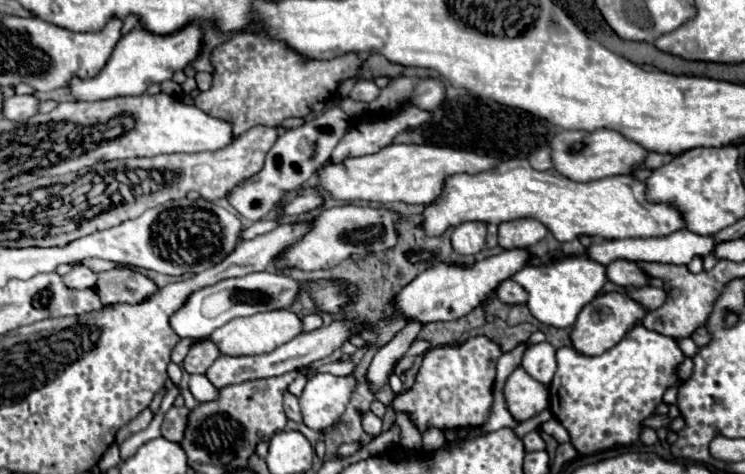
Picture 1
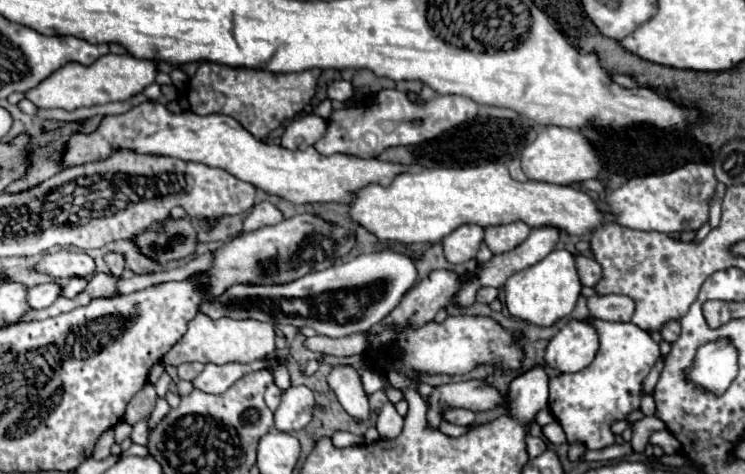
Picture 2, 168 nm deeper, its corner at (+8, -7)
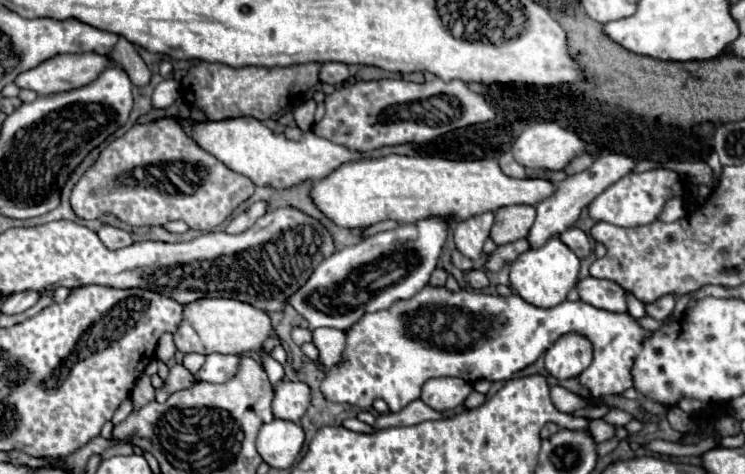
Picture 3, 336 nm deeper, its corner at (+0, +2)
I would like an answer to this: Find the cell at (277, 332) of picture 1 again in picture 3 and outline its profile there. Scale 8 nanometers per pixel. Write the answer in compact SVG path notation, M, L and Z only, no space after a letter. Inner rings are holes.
M201 298L197 302L185 304L183 318L173 332L173 342L179 352L199 352L199 354L243 354L243 352L259 352L265 338L273 332L271 320L265 312L245 306L245 302L237 302L231 298Z

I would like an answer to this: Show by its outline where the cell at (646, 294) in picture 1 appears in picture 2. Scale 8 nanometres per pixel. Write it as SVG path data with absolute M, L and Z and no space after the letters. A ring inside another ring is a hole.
M599 295L587 301L591 317L603 321L631 321L635 313L635 301L627 295Z

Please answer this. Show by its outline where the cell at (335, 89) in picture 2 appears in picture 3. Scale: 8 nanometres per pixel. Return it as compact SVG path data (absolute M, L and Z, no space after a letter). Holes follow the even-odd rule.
M325 62L321 64L321 70L319 70L319 80L321 82L327 82L327 84L343 84L345 80L349 78L349 70L345 64L341 62Z

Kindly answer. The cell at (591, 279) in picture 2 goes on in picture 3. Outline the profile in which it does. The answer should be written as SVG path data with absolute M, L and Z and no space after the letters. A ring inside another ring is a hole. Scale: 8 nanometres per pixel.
M567 228L565 232L559 234L561 242L567 244L579 258L585 258L591 254L591 242L587 238L587 234L579 228Z

